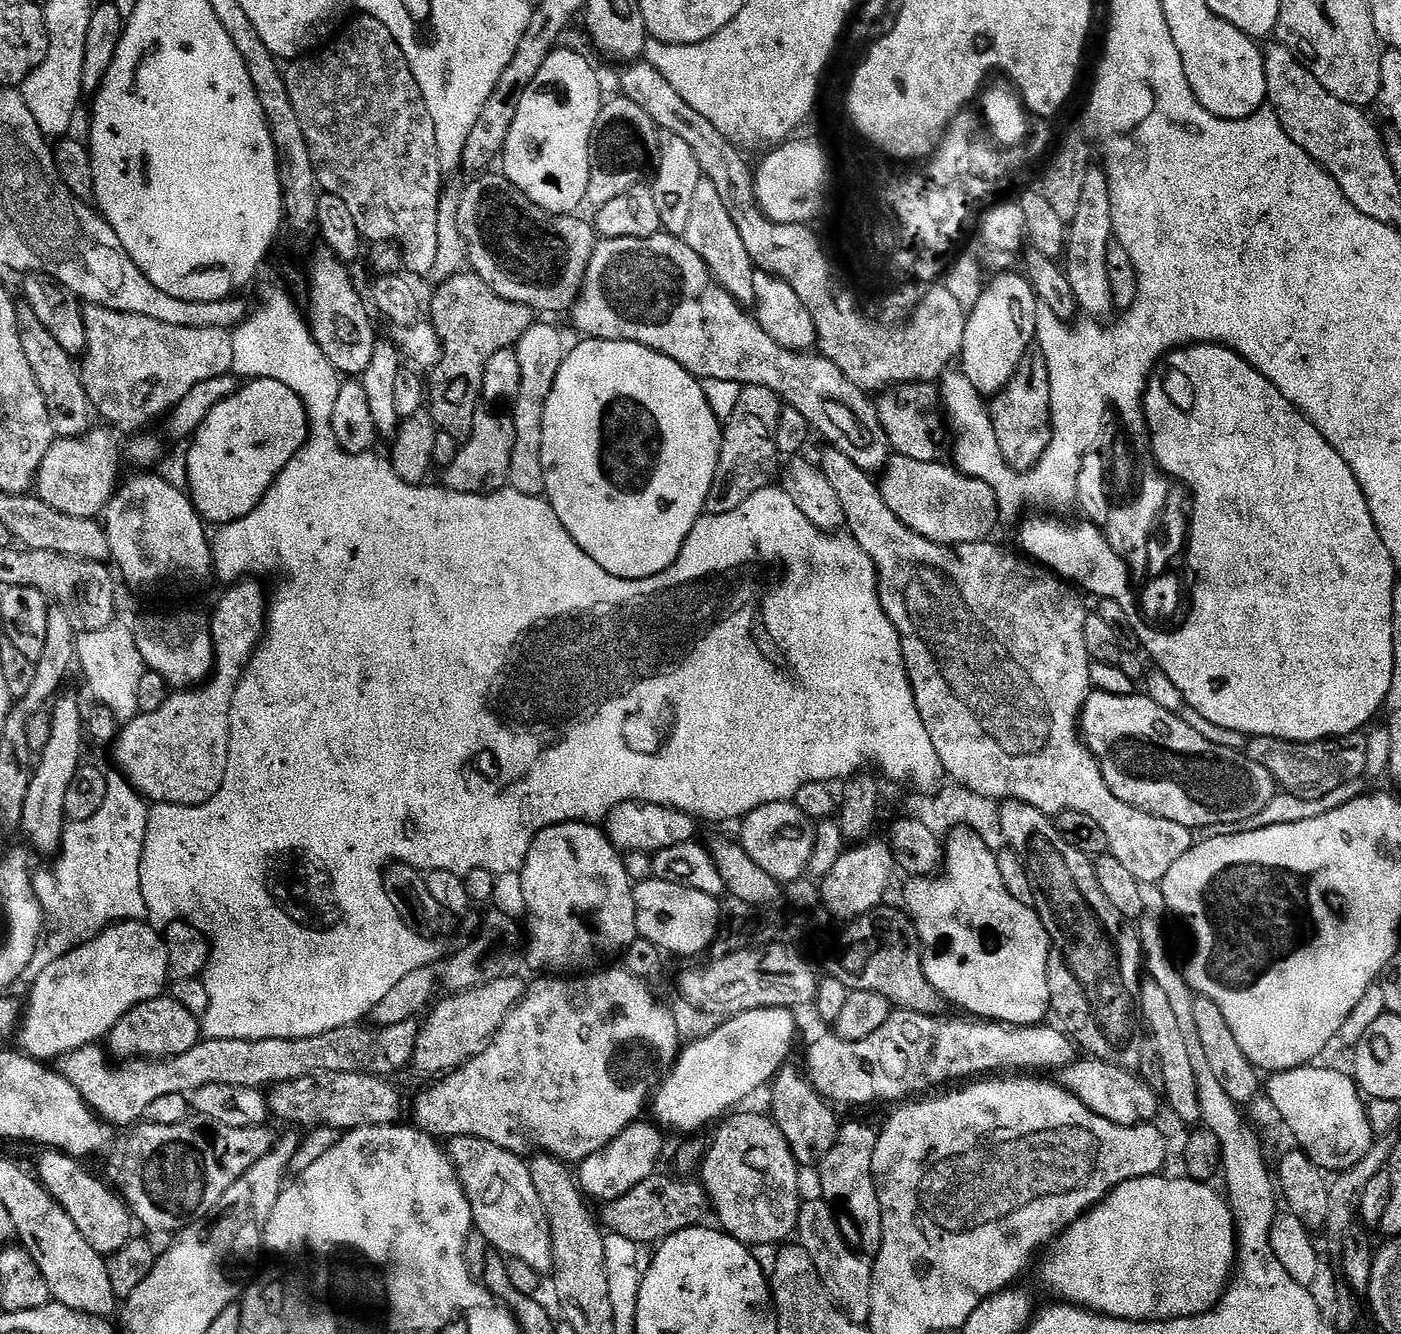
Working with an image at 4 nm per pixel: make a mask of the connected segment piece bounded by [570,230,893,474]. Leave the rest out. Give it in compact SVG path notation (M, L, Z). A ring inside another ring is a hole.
M661 230L657 236L650 238L601 239L590 258L584 285L570 309L570 317L581 337L638 342L678 362L678 366L701 382L723 378L726 382L738 382L742 386L753 384L774 390L774 394L787 407L798 410L798 414L810 422L817 437L828 440L824 442L846 454L846 458L850 458L850 462L854 462L854 466L863 472L879 473L893 455L893 450L888 445L886 430L882 430L882 422L869 393L854 386L854 382L850 382L850 378L846 378L846 374L842 374L842 370L838 370L838 366L834 366L834 362L825 356L811 351L791 352L778 346L778 342L762 330L755 315L751 311L744 312L744 308L741 301L716 282L706 262L690 250L683 238L670 236Z

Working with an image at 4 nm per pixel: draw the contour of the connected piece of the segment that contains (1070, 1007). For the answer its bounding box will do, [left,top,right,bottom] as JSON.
[999,800,1146,1069]

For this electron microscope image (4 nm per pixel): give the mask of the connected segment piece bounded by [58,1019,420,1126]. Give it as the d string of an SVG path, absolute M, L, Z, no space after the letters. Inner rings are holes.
M415 1019L385 1028L364 1027L363 1023L347 1024L326 1034L314 1034L314 1038L297 1040L204 1038L199 1044L186 1050L186 1054L167 1059L133 1058L117 1063L117 1068L111 1064L113 1061L103 1047L87 1044L85 1048L67 1052L60 1057L58 1071L72 1083L74 1090L78 1090L78 1094L103 1123L132 1126L143 1121L147 1117L148 1107L165 1094L188 1096L202 1086L211 1084L268 1090L282 1082L312 1076L315 1072L370 1074L385 1078L411 1065L414 1046L420 1033L420 1024Z

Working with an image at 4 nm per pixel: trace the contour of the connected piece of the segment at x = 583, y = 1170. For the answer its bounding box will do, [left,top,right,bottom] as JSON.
[578,1123,666,1202]

